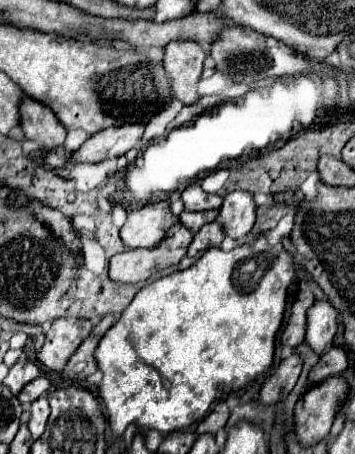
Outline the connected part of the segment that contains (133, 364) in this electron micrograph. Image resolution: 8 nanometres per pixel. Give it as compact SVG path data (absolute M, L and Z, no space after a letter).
M260 236L254 246L240 244L230 252L210 248L196 264L146 284L112 328L102 336L94 352L98 370L104 374L98 396L108 412L114 436L134 424L138 428L170 434L206 416L210 404L264 374L274 358L274 336L282 324L286 290L294 282L294 264L282 244L268 246Z

